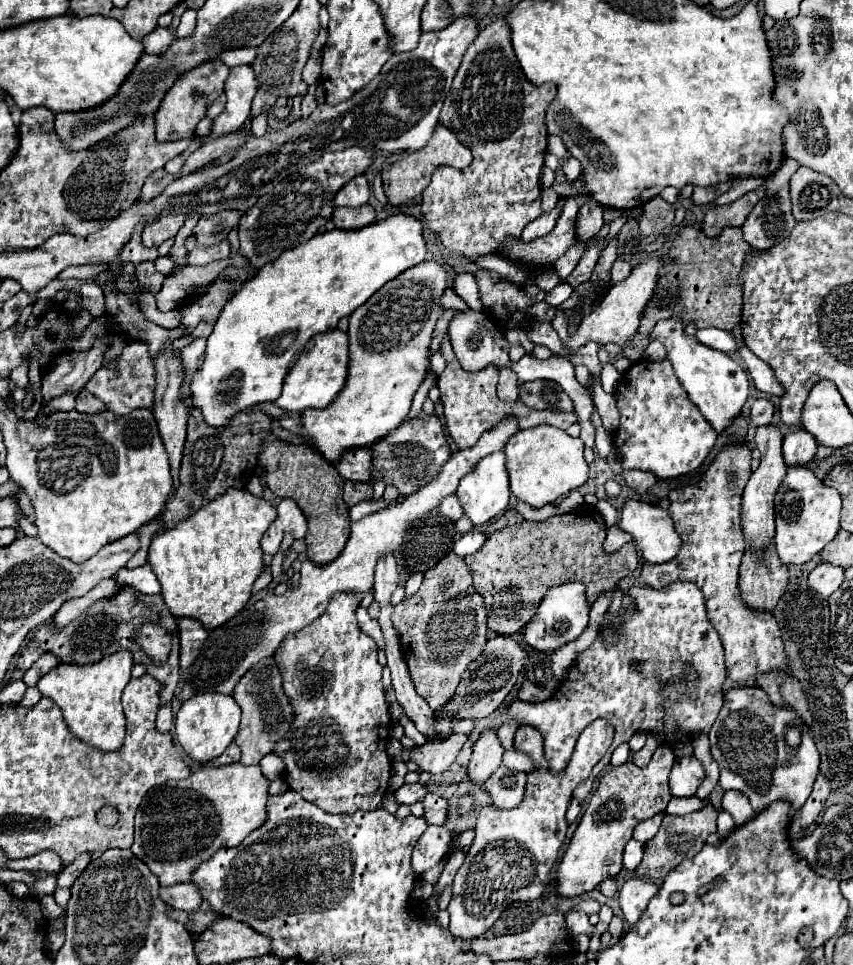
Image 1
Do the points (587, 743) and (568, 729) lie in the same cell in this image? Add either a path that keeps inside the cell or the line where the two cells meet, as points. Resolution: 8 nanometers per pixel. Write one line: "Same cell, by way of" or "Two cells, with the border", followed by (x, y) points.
Two cells, with the border (568, 763), (570, 758), (572, 758), (576, 742), (578, 742), (582, 732), (588, 727), (588, 724), (593, 724), (596, 720), (601, 719)

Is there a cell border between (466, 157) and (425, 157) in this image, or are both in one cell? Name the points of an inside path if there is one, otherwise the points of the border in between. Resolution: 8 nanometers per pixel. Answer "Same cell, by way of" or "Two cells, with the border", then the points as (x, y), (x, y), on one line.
Same cell, by way of (463, 153)

